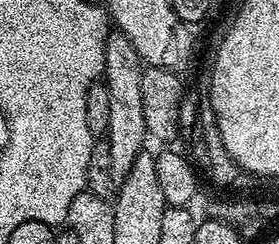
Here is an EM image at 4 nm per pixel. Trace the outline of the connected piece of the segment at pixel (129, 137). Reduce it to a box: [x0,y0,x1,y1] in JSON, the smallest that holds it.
[104,32,148,184]

